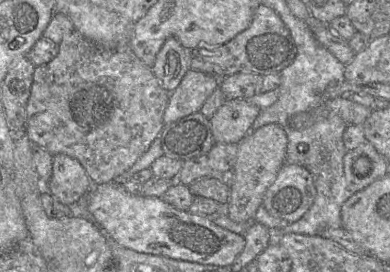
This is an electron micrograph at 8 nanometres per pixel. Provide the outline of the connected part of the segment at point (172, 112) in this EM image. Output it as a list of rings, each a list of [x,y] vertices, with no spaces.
[[[190,68],[179,86],[169,94],[168,105],[163,115],[164,125],[199,112],[219,84],[220,80],[217,77]]]

